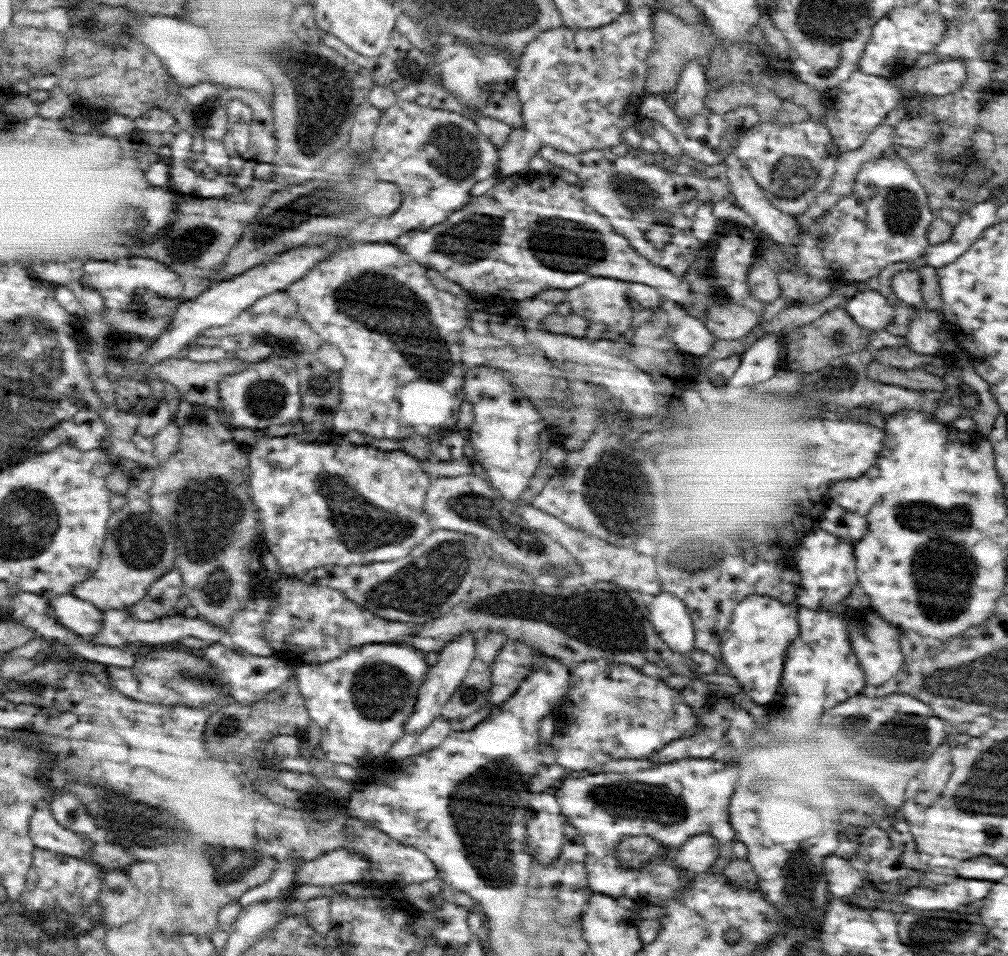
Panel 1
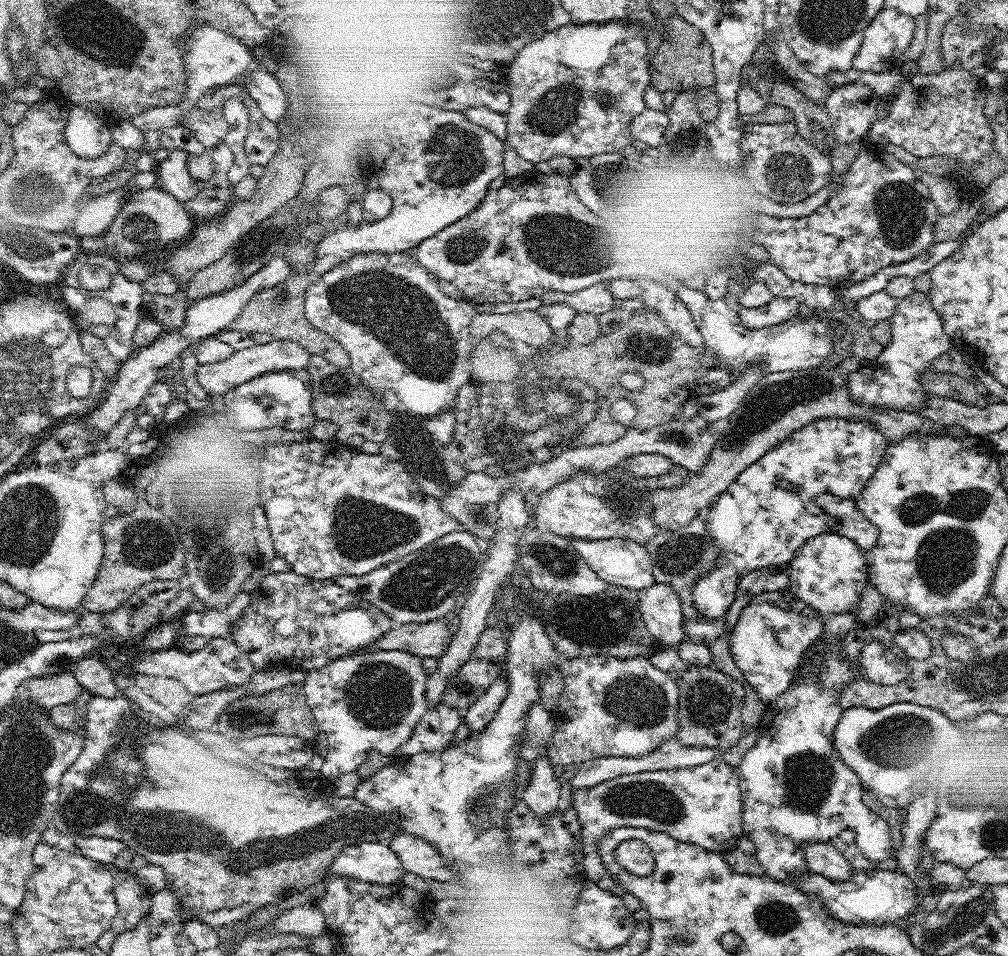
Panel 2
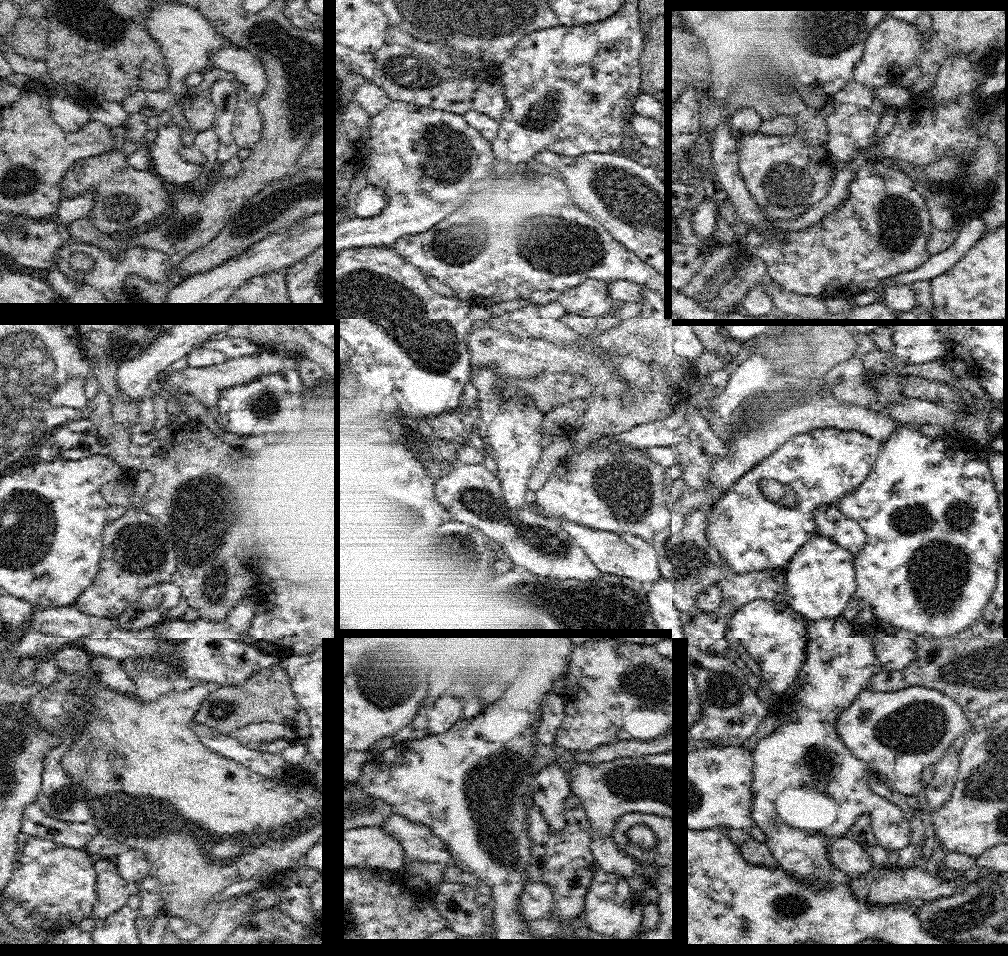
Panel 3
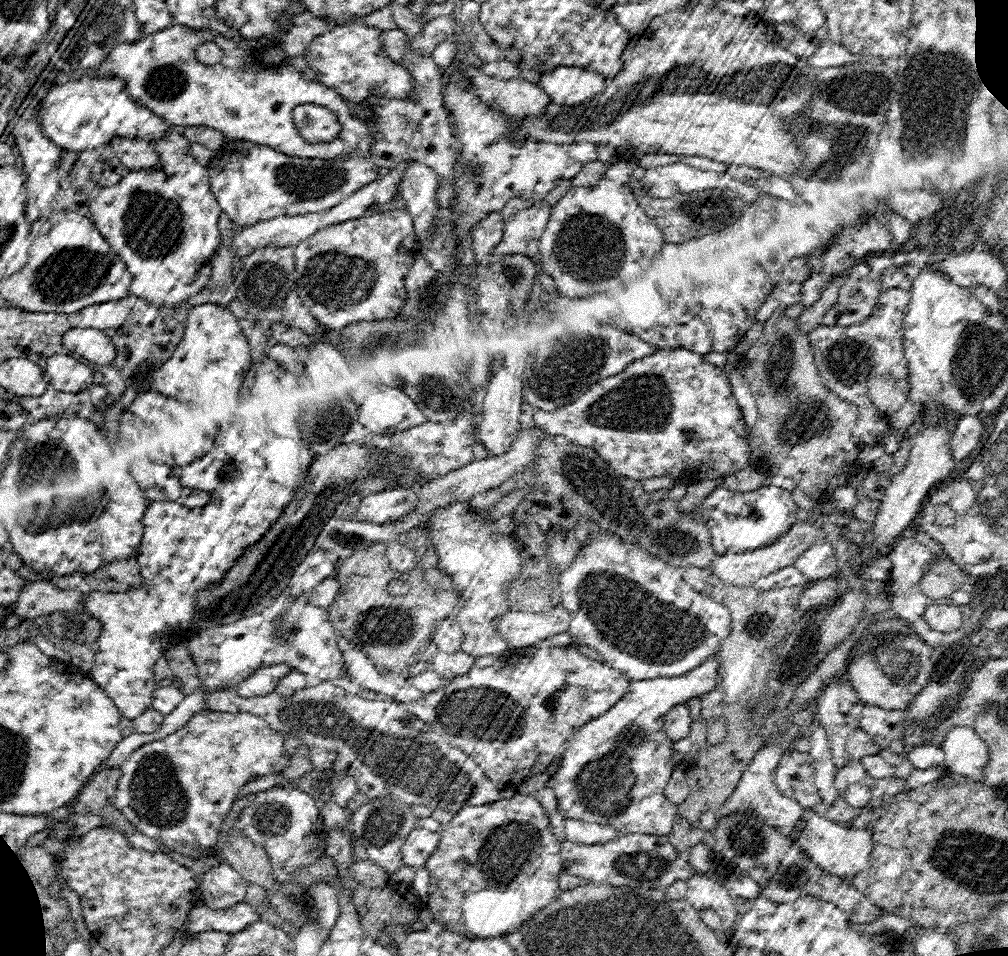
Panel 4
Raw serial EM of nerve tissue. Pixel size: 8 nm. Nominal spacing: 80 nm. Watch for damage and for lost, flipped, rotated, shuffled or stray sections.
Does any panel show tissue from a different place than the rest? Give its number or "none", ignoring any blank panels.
none

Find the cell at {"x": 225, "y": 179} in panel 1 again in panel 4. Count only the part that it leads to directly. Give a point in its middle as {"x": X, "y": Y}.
{"x": 884, "y": 725}

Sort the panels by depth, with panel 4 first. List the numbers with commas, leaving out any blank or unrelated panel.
4, 2, 3, 1

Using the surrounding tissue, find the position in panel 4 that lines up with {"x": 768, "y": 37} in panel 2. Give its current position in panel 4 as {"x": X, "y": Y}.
{"x": 311, "y": 949}

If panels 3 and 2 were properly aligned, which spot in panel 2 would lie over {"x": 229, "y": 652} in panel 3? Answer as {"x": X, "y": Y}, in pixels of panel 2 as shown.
{"x": 244, "y": 664}

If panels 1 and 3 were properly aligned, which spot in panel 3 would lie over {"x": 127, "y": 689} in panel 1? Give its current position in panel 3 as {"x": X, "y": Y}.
{"x": 112, "y": 677}

